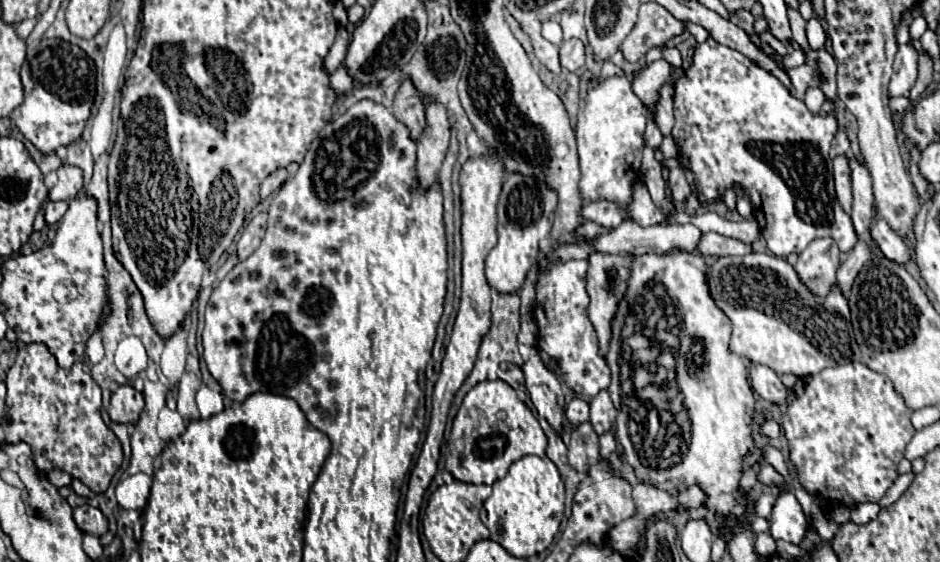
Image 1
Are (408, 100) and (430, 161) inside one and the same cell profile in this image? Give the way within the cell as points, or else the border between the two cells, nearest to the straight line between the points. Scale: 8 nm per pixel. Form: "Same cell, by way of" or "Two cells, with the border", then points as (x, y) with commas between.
Two cells, with the border (416, 143), (419, 141), (421, 134), (423, 134), (424, 127), (427, 127), (425, 102)

